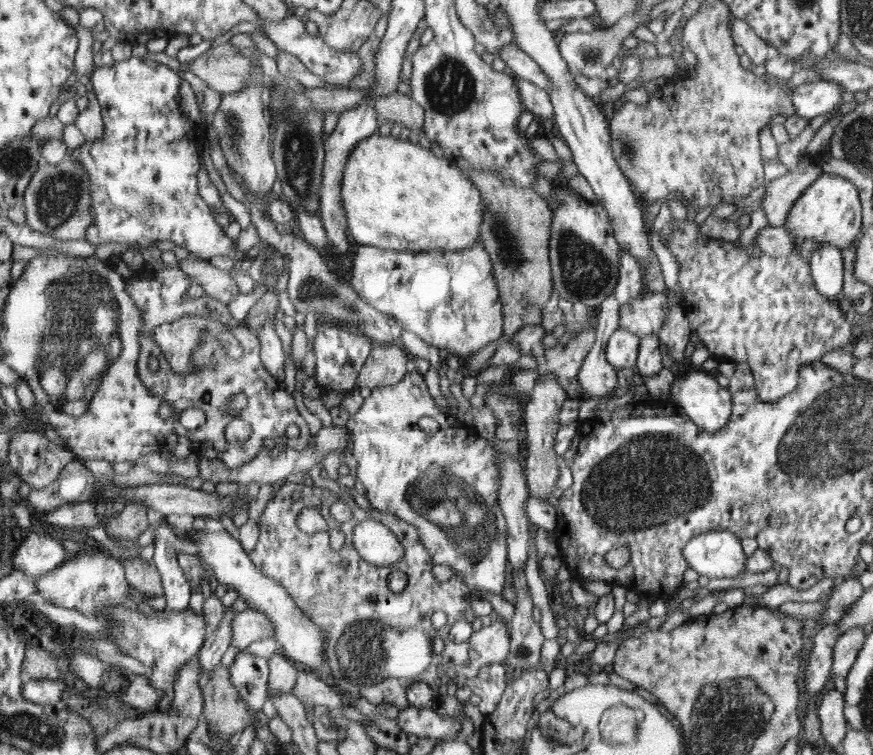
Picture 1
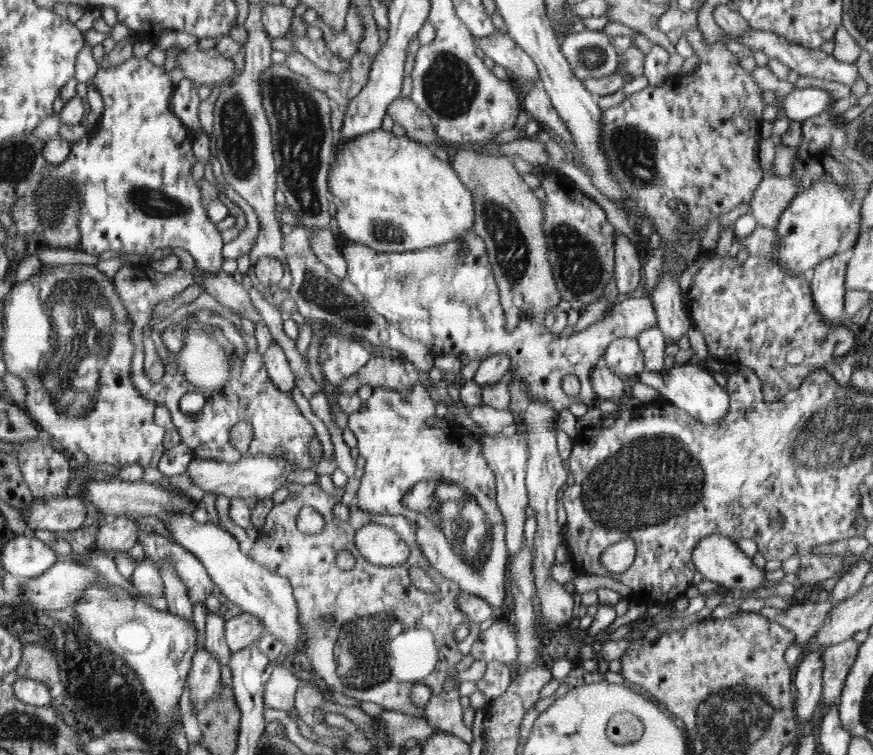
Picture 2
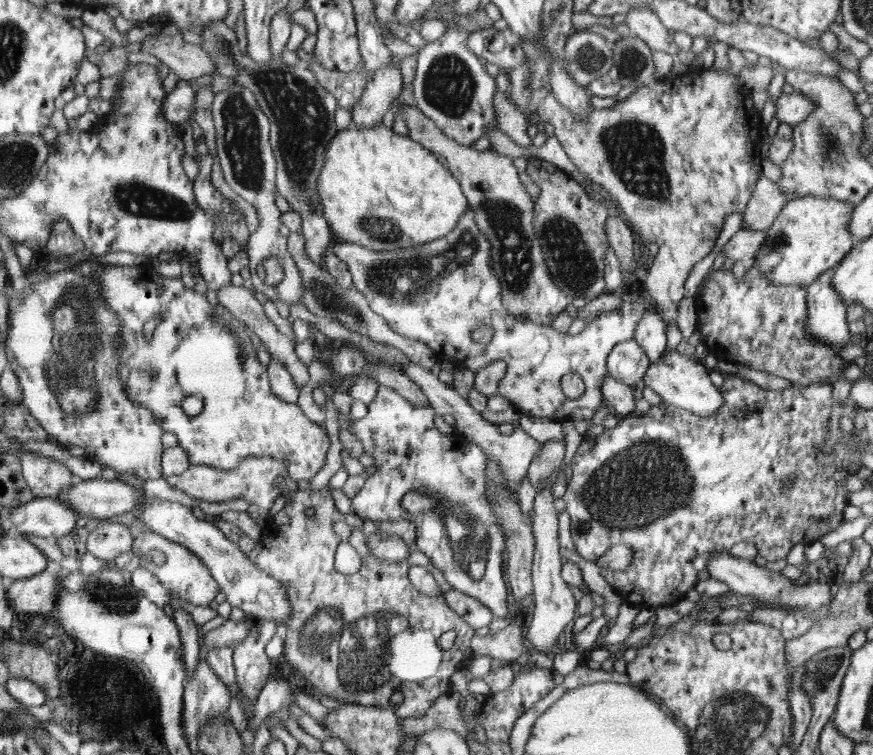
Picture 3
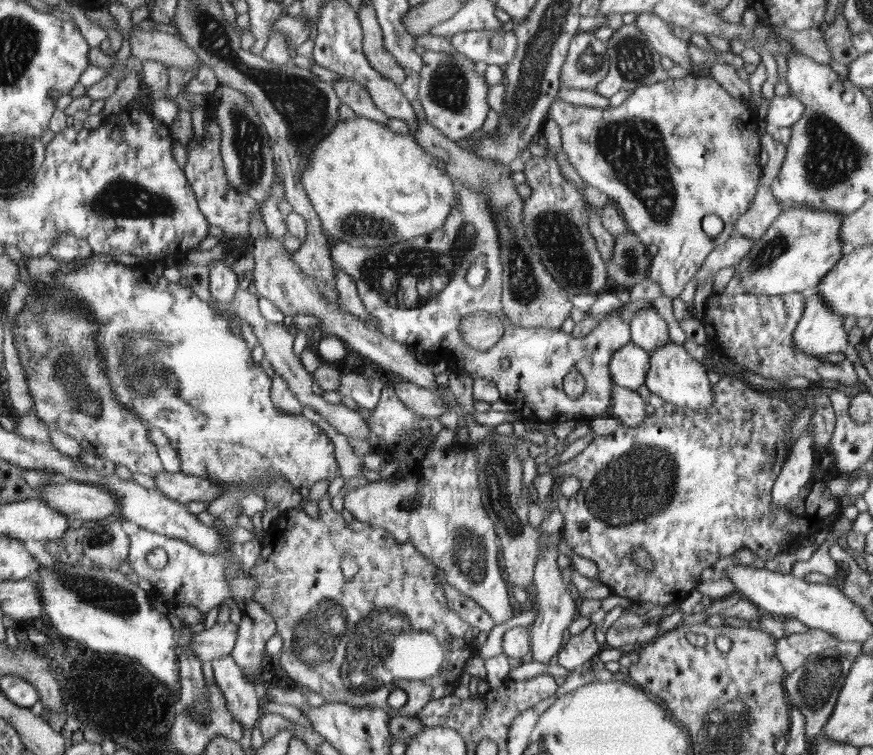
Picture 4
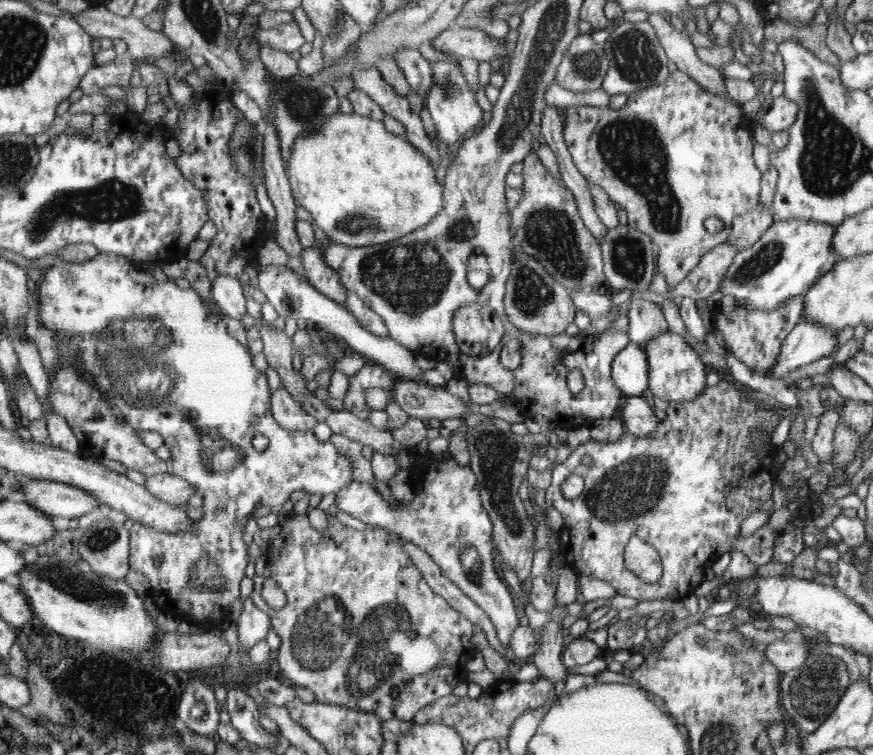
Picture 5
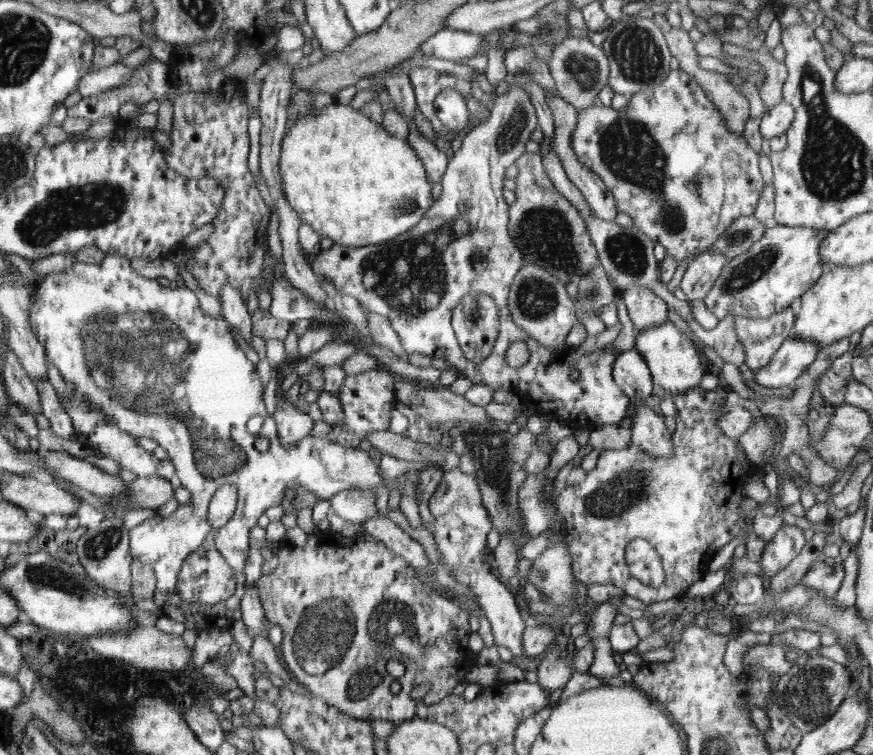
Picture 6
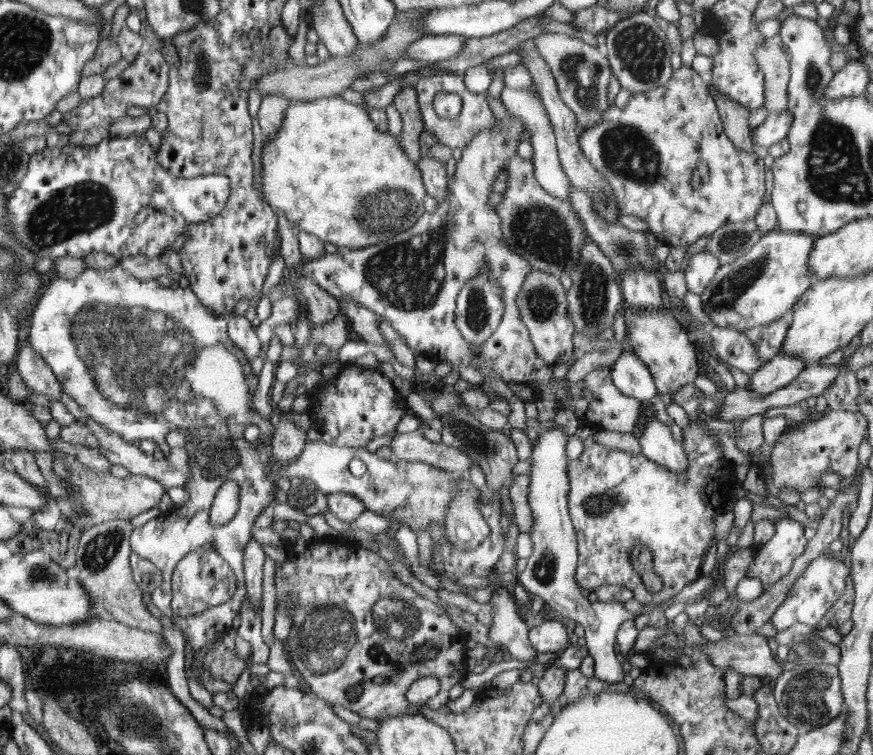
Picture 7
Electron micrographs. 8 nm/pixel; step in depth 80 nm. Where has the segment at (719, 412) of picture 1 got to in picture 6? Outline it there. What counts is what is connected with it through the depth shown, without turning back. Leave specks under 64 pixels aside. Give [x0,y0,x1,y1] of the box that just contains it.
[636,320,704,398]

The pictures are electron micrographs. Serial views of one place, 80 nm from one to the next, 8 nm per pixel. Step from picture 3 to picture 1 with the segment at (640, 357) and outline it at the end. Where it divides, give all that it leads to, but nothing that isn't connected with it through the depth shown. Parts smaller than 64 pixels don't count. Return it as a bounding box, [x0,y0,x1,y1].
[605,330,640,370]

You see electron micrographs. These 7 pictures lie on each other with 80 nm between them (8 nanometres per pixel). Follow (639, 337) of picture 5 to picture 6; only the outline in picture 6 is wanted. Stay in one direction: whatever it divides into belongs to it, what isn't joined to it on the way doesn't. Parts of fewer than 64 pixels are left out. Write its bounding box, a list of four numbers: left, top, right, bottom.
[622,287,670,336]

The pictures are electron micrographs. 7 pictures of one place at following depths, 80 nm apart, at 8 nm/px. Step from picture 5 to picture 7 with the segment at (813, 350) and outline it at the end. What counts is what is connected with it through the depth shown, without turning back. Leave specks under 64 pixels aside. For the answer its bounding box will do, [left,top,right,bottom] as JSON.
[746,351,806,396]

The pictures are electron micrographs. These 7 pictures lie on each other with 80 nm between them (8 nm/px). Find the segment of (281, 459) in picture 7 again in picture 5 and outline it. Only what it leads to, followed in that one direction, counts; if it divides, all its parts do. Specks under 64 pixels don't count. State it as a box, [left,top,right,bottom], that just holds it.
[273,385,317,431]

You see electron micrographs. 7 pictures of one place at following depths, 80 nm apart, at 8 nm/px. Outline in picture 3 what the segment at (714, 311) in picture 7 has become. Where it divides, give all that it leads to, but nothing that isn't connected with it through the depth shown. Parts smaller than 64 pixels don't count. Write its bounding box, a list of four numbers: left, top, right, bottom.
[747,197,855,289]

